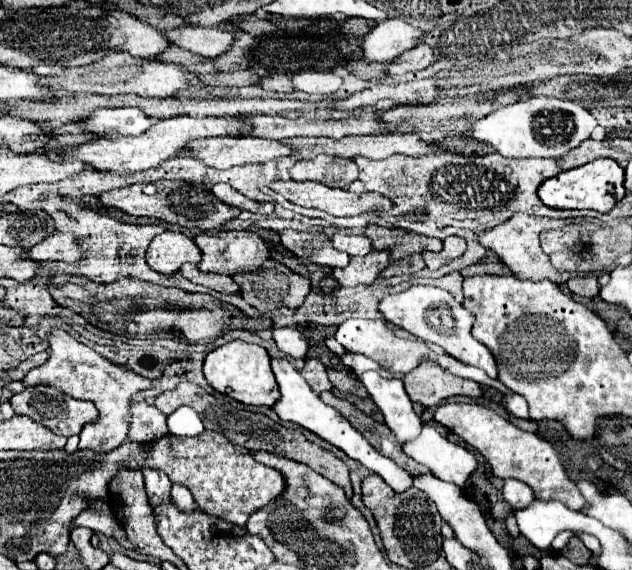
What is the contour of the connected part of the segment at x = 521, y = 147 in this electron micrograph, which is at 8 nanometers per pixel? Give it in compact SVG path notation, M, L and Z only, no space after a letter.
M526 97L512 105L498 107L484 119L476 121L464 135L480 143L492 145L496 153L506 159L532 159L548 157L558 159L582 141L590 139L596 119L576 101L564 101L556 97Z

